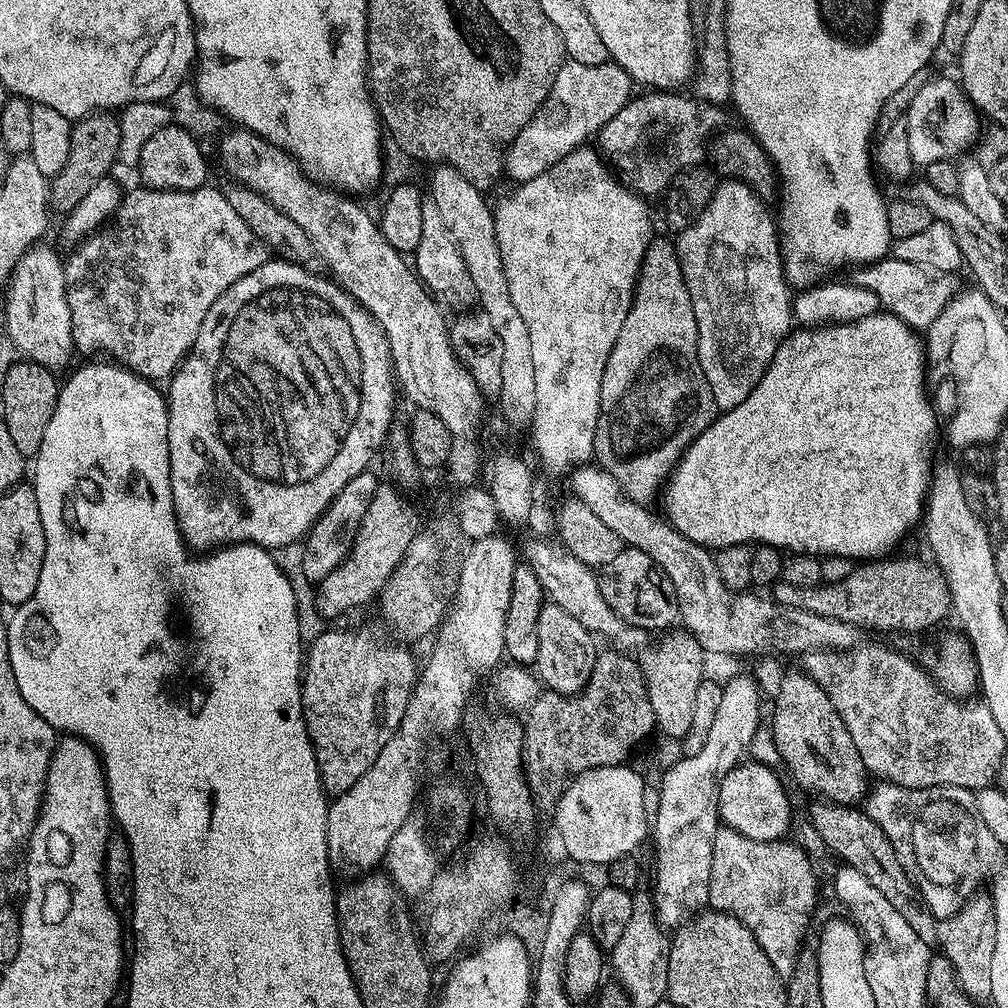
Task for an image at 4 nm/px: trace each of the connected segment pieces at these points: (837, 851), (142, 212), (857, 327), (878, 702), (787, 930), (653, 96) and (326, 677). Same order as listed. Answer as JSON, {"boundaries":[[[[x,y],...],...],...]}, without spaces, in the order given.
{"boundaries":[[[[823,798],[815,801],[812,808],[812,828],[816,831],[816,836],[833,852],[836,856],[841,856],[843,863],[847,867],[858,870],[874,890],[880,891],[886,897],[886,902],[910,922],[910,927],[914,929],[914,934],[922,938],[929,946],[936,944],[937,917],[932,915],[932,911],[924,905],[924,900],[920,893],[916,891],[915,884],[912,883],[909,875],[905,872],[900,859],[896,857],[896,851],[892,849],[892,844],[884,836],[884,831],[880,829],[868,817],[867,811],[851,804],[837,804],[834,800]]],[[[137,187],[137,192],[132,192],[129,196],[127,193],[121,199],[118,210],[113,213],[110,220],[101,224],[91,236],[85,236],[78,247],[72,251],[74,253],[67,256],[64,260],[66,302],[70,306],[72,343],[77,353],[92,352],[95,348],[101,348],[102,351],[112,355],[109,357],[115,363],[124,365],[125,368],[136,372],[144,379],[153,382],[167,381],[172,373],[184,363],[184,357],[191,352],[198,338],[198,330],[202,326],[202,318],[206,318],[210,306],[214,306],[214,302],[218,302],[218,298],[223,292],[230,290],[234,282],[246,278],[246,274],[258,270],[258,266],[262,266],[270,258],[269,245],[252,233],[250,226],[236,213],[234,206],[230,206],[227,195],[212,187],[195,188],[192,192],[153,192],[150,188]]],[[[877,310],[871,316],[866,318],[858,318],[851,320],[848,324],[826,324],[817,326],[811,330],[793,330],[789,332],[786,339],[778,346],[778,350],[774,354],[774,358],[770,362],[770,366],[766,370],[766,374],[762,374],[762,378],[758,382],[758,386],[754,386],[754,390],[750,390],[750,398],[746,398],[746,402],[742,402],[738,406],[721,411],[713,420],[709,428],[701,434],[696,441],[684,451],[680,461],[676,463],[672,470],[671,476],[666,481],[666,487],[662,492],[662,501],[664,500],[663,511],[666,513],[668,523],[672,524],[683,536],[688,538],[690,542],[701,544],[703,548],[709,550],[719,550],[726,546],[734,546],[735,544],[762,545],[769,544],[772,548],[779,548],[788,554],[811,554],[817,558],[825,556],[846,556],[853,562],[868,562],[873,558],[884,558],[889,555],[888,552],[912,527],[921,523],[924,515],[925,500],[928,496],[928,485],[931,482],[933,461],[928,461],[928,446],[932,442],[932,435],[936,432],[936,412],[932,409],[932,404],[928,401],[928,392],[924,389],[924,368],[926,369],[926,348],[920,340],[917,333],[906,322],[902,322],[898,317],[893,316],[887,310]]],[[[861,643],[859,646],[844,651],[821,650],[818,652],[807,653],[803,657],[803,671],[814,678],[814,682],[818,682],[818,686],[822,686],[822,690],[826,690],[826,694],[830,698],[830,702],[834,702],[834,710],[838,710],[838,714],[842,718],[842,722],[846,722],[846,730],[850,730],[850,738],[854,738],[854,746],[858,746],[858,754],[862,758],[865,768],[873,777],[879,778],[881,781],[890,784],[900,784],[903,788],[909,790],[921,790],[920,788],[940,788],[943,784],[949,784],[952,788],[972,788],[971,790],[979,790],[989,787],[996,779],[996,773],[1000,771],[1000,765],[1005,763],[1004,745],[1006,739],[1002,734],[1002,730],[998,728],[998,723],[994,722],[994,717],[986,704],[976,698],[957,698],[949,696],[944,692],[939,684],[931,675],[928,676],[915,664],[912,660],[907,660],[900,652],[895,652],[892,648],[887,648],[884,644],[867,644]]],[[[717,827],[712,843],[710,858],[710,886],[708,904],[715,911],[729,912],[738,918],[754,934],[758,946],[770,958],[774,970],[787,974],[794,970],[796,955],[802,950],[800,939],[812,920],[812,911],[816,908],[816,868],[812,860],[796,844],[787,844],[787,839],[755,840],[738,834],[738,830]]],[[[676,90],[641,92],[644,93],[633,95],[626,106],[600,128],[598,148],[617,177],[633,192],[645,198],[659,197],[677,174],[705,163],[704,152],[706,156],[710,141],[725,127],[725,109],[691,95],[680,96],[684,94]]],[[[356,628],[353,632],[324,632],[312,645],[307,645],[300,682],[304,721],[329,797],[335,798],[350,790],[350,786],[374,766],[374,758],[378,758],[382,746],[386,746],[398,730],[412,691],[416,689],[418,660],[416,664],[407,643],[391,639],[387,640],[376,628]]]]}

